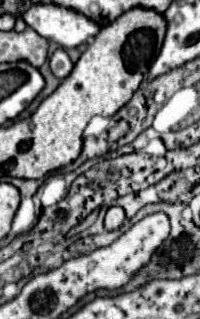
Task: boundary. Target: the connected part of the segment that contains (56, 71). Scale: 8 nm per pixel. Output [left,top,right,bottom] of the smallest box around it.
[49,49,73,79]

